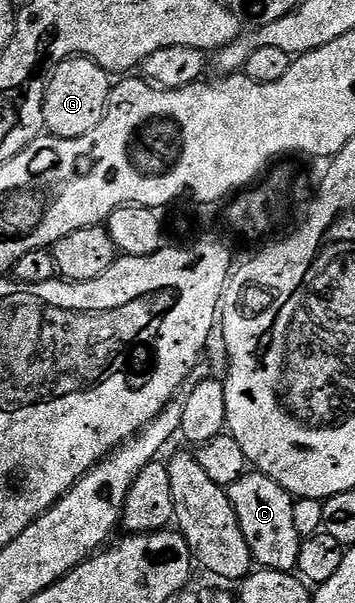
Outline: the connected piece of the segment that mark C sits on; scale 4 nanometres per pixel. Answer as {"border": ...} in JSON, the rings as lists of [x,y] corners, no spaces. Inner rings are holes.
{"border":[[[255,470],[245,471],[238,482],[227,485],[226,491],[238,514],[238,522],[246,534],[255,563],[264,570],[295,573],[302,537],[294,524],[294,498],[285,488],[278,486],[278,482]]]}

